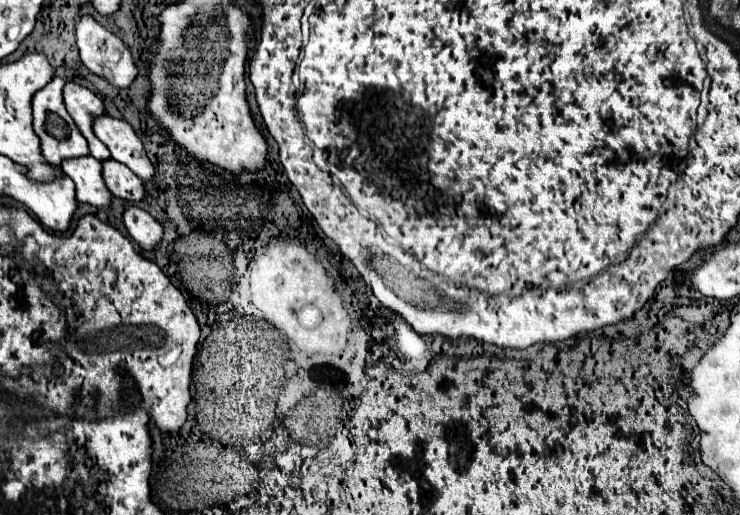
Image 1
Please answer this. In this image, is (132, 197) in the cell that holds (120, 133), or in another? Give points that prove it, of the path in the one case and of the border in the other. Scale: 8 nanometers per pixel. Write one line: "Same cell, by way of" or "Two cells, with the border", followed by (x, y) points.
Two cells, with the border (112, 158), (115, 161), (118, 161), (120, 164), (126, 165), (137, 177), (139, 177), (140, 180), (143, 180), (147, 183)

